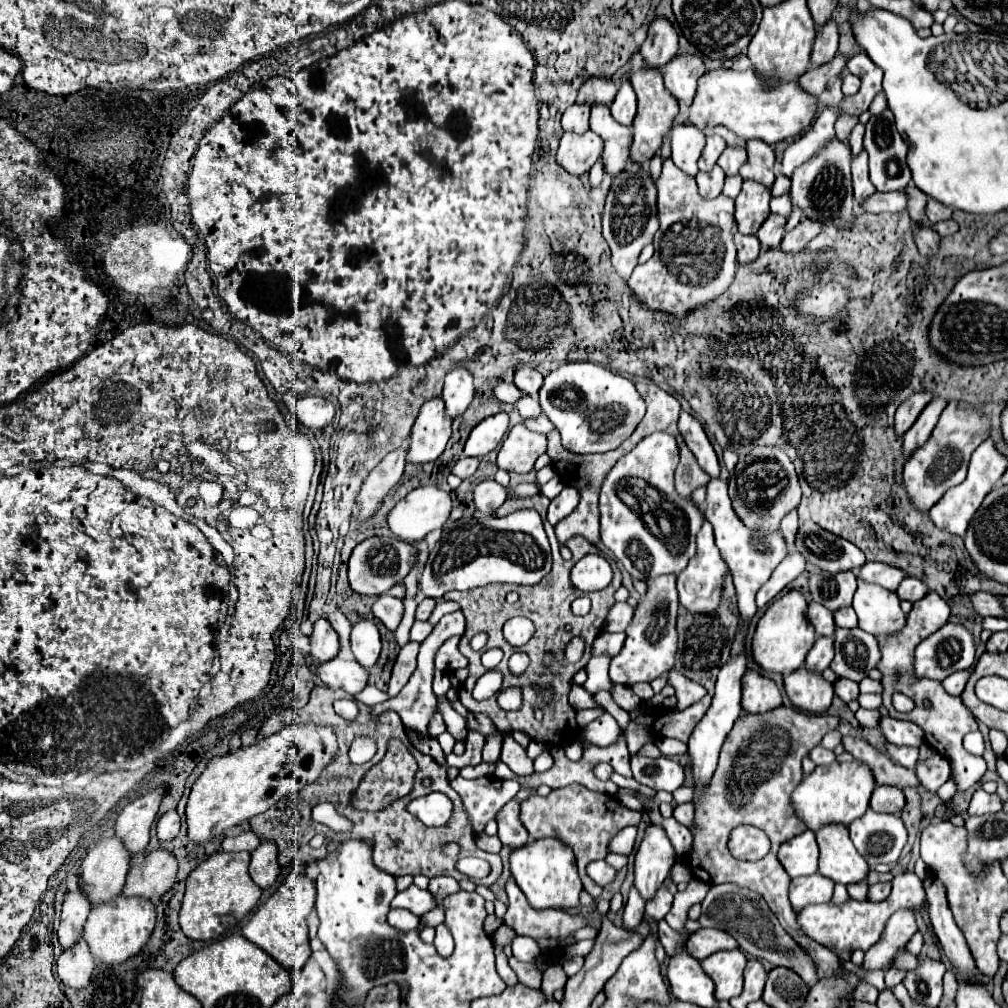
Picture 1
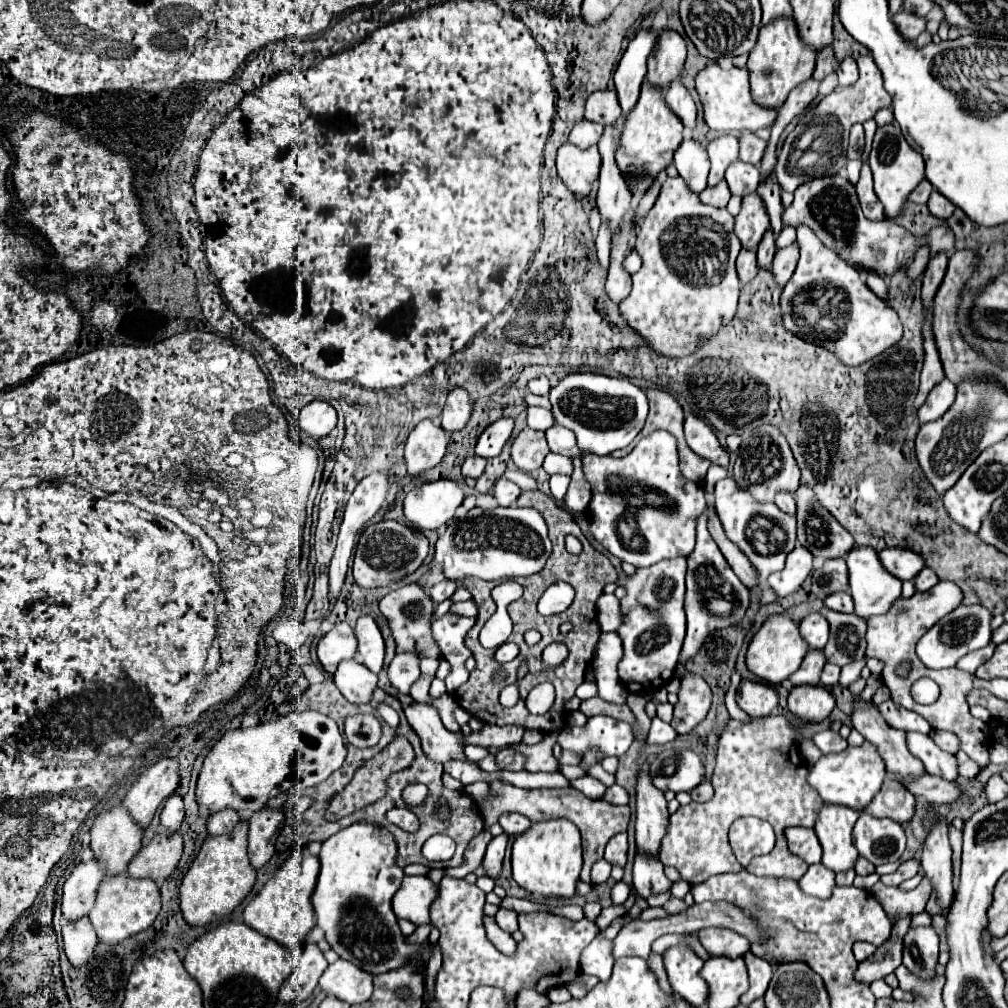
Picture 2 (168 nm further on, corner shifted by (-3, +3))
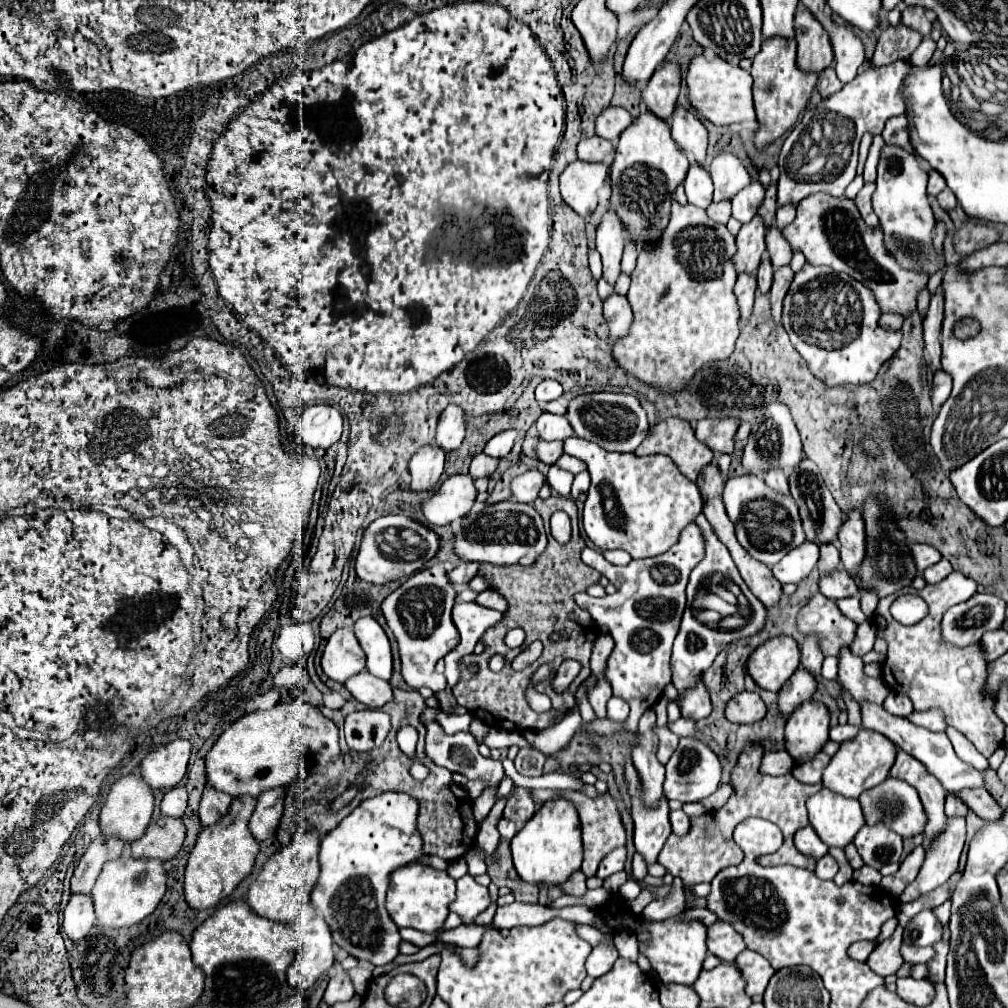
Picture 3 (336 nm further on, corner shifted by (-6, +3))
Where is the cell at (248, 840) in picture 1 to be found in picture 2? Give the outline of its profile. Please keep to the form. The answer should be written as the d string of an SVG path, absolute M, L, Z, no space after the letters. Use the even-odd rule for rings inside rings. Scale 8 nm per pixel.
M220 810L220 812L214 812L208 816L208 822L206 822L206 828L208 828L208 834L212 836L220 836L220 834L230 834L230 830L234 830L234 826L240 822L240 816L236 810Z

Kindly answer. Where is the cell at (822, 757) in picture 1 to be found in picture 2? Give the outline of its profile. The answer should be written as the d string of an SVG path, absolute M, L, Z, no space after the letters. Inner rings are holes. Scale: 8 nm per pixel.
M834 730L818 732L812 740L816 742L816 746L818 746L824 754L830 754L830 752L842 752L842 750L846 750L846 746L848 746L846 738L842 738L842 736L840 736L838 732L834 732Z

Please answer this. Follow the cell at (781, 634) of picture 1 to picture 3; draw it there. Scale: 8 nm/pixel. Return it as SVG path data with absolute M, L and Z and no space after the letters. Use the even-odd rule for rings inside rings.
M775 636L763 642L747 660L747 672L763 690L779 692L799 666L799 644L791 636Z

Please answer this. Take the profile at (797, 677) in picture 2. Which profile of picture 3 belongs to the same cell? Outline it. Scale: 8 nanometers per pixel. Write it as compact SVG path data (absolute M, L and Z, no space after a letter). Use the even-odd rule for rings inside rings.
M799 666L795 670L793 678L789 678L789 682L785 682L785 686L779 690L781 712L789 716L797 704L811 700L815 690L817 690L817 678L813 678L813 674L809 670Z

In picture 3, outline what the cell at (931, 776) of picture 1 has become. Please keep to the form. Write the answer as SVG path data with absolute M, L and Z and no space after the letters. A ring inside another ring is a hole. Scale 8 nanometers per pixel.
M861 706L861 716L863 716L863 728L881 732L895 746L899 746L901 750L905 750L907 754L917 758L935 778L939 778L939 782L943 784L943 788L947 792L955 792L955 790L961 790L961 788L983 786L983 774L979 770L975 770L971 764L965 764L955 754L949 738L943 732L931 732L931 730L925 730L921 726L915 726L907 718L897 718L897 716L889 714L883 706Z

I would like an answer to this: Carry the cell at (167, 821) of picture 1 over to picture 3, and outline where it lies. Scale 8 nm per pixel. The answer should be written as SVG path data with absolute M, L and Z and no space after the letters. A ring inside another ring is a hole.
M175 786L161 800L161 812L163 812L163 816L183 818L185 808L187 808L187 790L183 786Z

